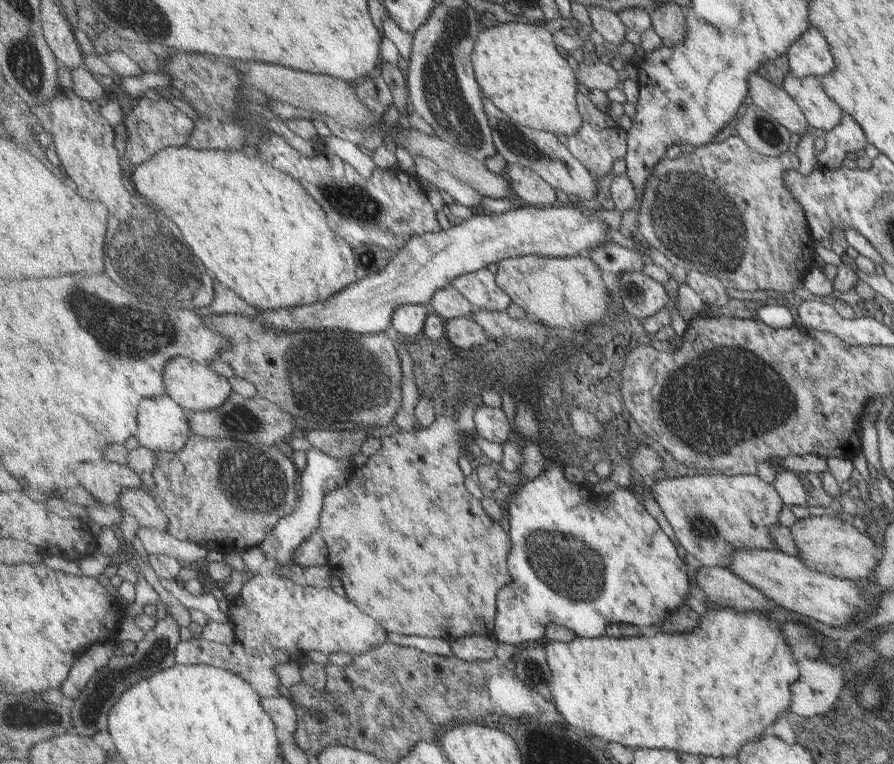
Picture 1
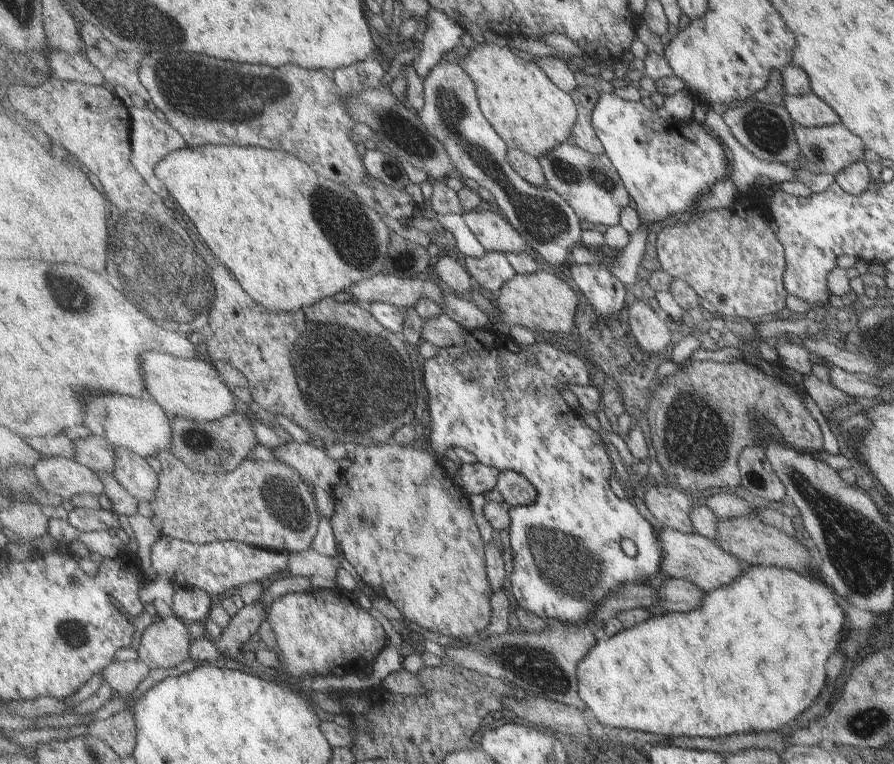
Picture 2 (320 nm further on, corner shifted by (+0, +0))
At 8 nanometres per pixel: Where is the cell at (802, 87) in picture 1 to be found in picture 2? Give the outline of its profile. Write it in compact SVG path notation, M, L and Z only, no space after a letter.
M812 92L801 96L783 96L783 106L792 122L802 127L824 127L840 122L837 113Z

